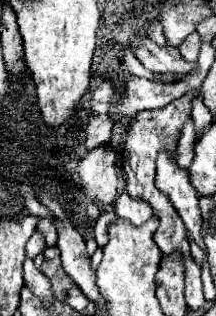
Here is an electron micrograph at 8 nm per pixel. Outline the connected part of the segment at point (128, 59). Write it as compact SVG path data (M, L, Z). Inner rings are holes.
M130 48L124 49L122 60L129 73L141 78L149 79L154 82L159 82L157 75L144 68L144 66L139 62L136 56L133 55L134 53Z

